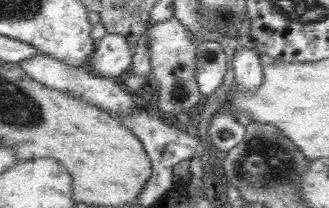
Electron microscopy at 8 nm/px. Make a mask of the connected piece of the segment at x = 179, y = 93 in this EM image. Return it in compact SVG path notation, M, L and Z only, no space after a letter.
M176 17L163 22L161 25L154 27L150 31L151 40L149 40L149 47L151 47L150 58L150 72L151 77L155 77L159 90L157 90L157 108L163 114L171 114L177 118L188 118L192 110L204 101L205 96L199 90L199 83L197 82L197 66L199 66L200 46L205 40L199 40L193 30L189 30Z

